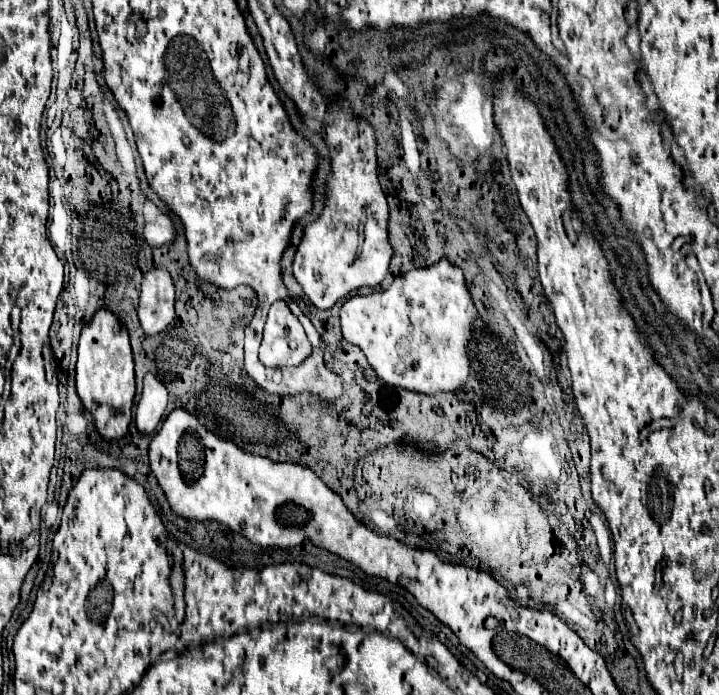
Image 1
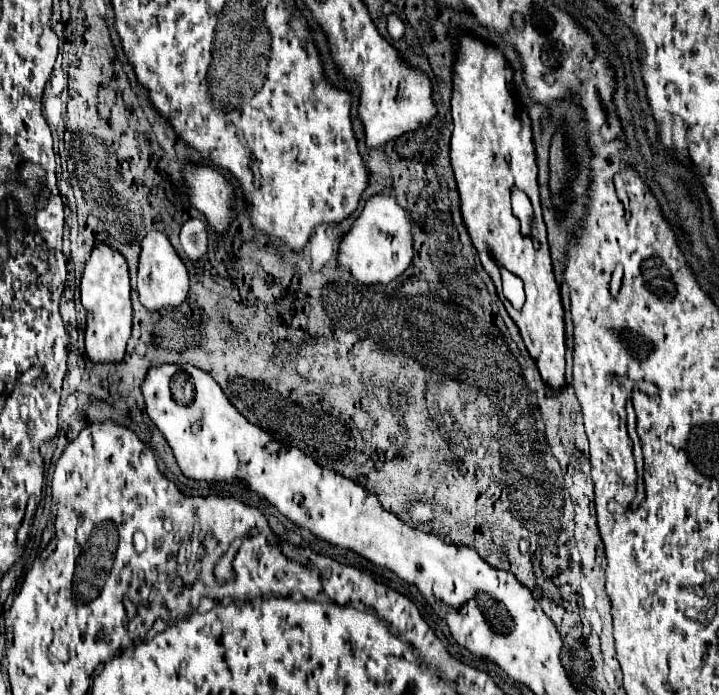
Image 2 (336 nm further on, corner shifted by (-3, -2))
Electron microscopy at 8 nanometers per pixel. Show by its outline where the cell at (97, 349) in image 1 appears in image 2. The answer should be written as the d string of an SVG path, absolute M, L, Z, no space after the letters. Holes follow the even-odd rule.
M95 244L81 278L81 302L85 308L85 348L93 362L119 364L131 338L131 284L125 258L105 244Z

